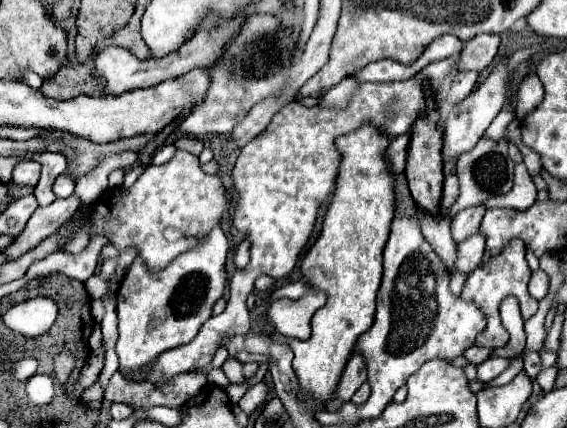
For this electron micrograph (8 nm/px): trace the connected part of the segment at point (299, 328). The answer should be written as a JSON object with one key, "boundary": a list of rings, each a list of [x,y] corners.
{"boundary":[[[308,292],[298,300],[274,300],[266,312],[268,322],[274,326],[274,332],[286,338],[298,338],[298,340],[308,340],[310,338],[310,318],[314,316],[314,312],[326,302],[326,294],[322,292]]]}

